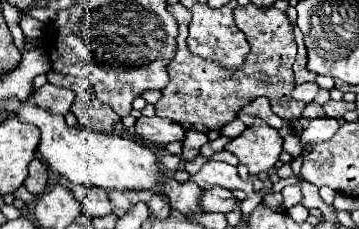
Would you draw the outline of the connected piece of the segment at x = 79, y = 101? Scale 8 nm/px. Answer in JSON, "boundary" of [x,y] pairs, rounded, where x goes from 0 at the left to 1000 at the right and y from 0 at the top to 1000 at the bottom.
{"boundary":[[[134,314],[128,332],[134,332],[134,358],[173,384],[195,384],[212,410],[212,437],[195,480],[212,498],[217,541],[228,559],[256,559],[267,576],[312,585],[312,550],[334,533],[334,515],[301,454],[290,454],[267,419],[267,402],[256,402],[256,376],[240,349],[178,332],[162,314]]]}

